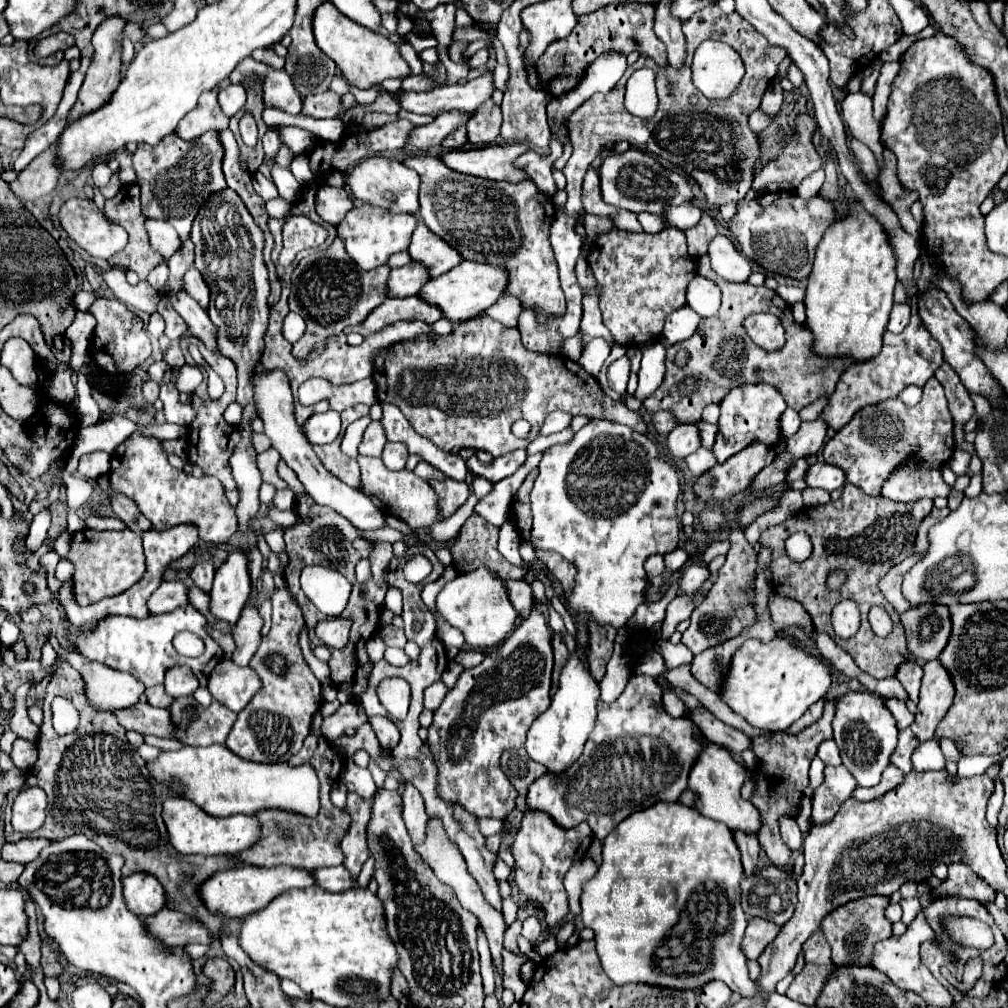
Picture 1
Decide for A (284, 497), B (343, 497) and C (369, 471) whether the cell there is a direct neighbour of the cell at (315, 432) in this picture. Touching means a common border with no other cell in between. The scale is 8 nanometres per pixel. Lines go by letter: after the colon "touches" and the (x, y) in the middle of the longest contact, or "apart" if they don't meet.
A: apart
B: touches (308, 441)
C: apart

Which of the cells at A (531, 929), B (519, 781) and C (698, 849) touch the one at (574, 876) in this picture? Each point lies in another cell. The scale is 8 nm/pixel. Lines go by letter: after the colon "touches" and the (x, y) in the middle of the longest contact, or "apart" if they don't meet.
A: apart
B: apart
C: touches (581, 891)

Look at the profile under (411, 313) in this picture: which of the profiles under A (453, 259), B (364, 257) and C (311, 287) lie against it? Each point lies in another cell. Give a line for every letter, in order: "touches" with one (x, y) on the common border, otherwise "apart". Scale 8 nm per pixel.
A: apart
B: apart
C: touches (366, 316)

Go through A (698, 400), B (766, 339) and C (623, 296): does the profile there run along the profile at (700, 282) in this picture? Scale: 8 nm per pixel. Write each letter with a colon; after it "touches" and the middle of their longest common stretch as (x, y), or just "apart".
A: touches (718, 289)
B: apart
C: touches (686, 288)

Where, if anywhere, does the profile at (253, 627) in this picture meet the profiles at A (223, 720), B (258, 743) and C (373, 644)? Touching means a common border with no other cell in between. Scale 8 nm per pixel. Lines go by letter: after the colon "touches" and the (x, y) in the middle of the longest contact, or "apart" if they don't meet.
A: apart
B: touches (255, 651)
C: apart

